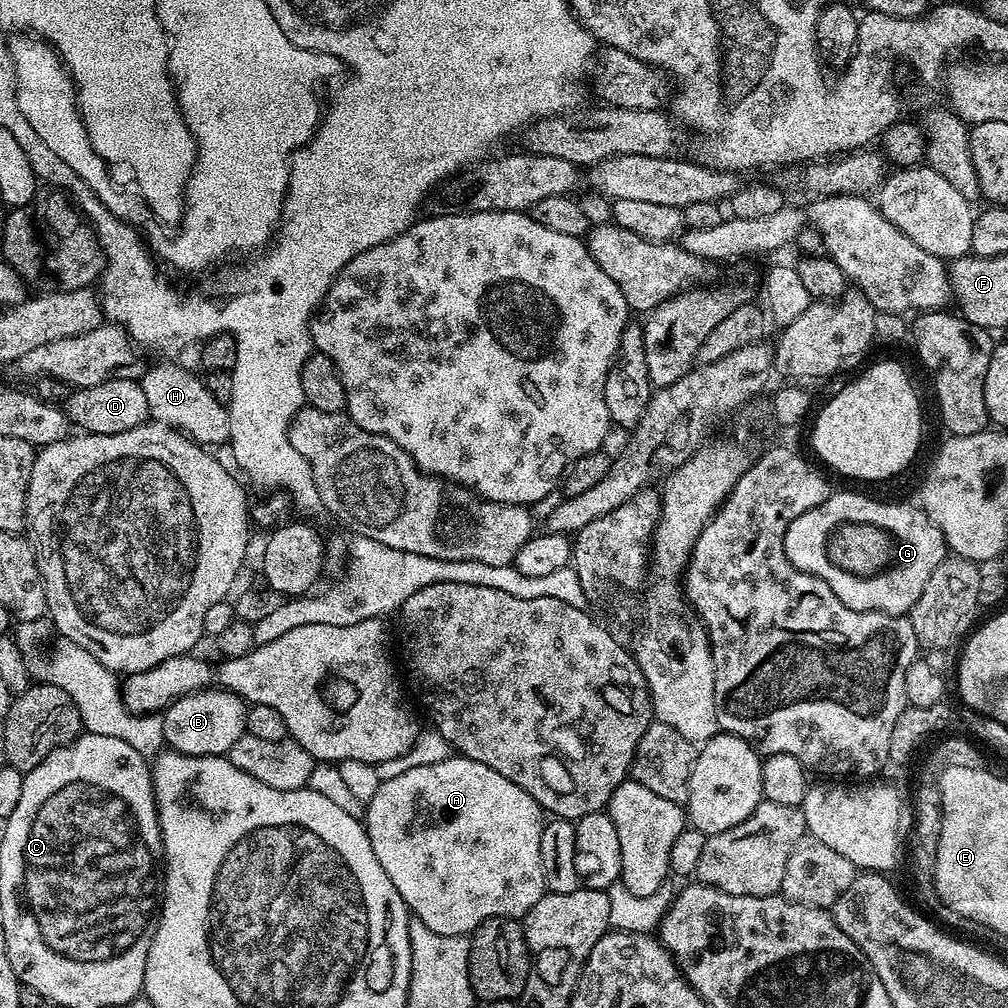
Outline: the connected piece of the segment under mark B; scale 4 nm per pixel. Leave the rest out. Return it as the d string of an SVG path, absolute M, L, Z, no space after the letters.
M210 687L202 692L192 692L165 708L164 739L173 752L187 756L223 756L246 734L248 708L235 692L220 687Z

